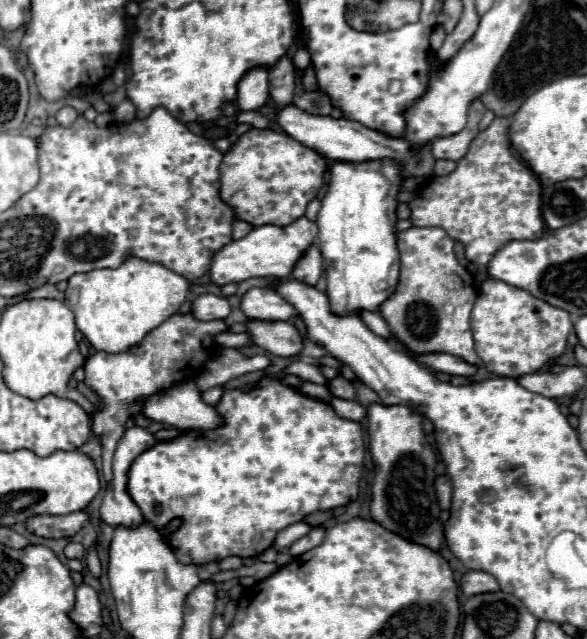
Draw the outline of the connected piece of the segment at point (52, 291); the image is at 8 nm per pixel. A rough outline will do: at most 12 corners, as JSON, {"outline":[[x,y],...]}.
{"outline":[[54,284],[32,290],[26,298],[58,298],[64,300]]}

